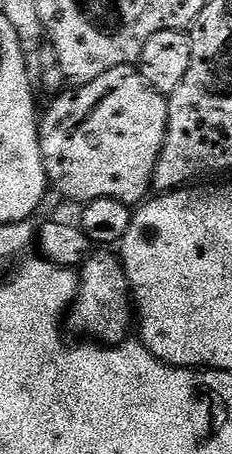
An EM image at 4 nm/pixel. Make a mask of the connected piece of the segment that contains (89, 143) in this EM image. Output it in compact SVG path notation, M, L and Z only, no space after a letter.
M133 66L107 70L103 78L95 78L95 82L69 91L73 92L66 96L58 95L58 100L46 112L44 109L39 120L43 166L50 185L54 189L57 187L67 199L76 202L115 198L130 206L140 205L153 188L153 171L159 162L167 134L168 99L147 86L140 71Z

